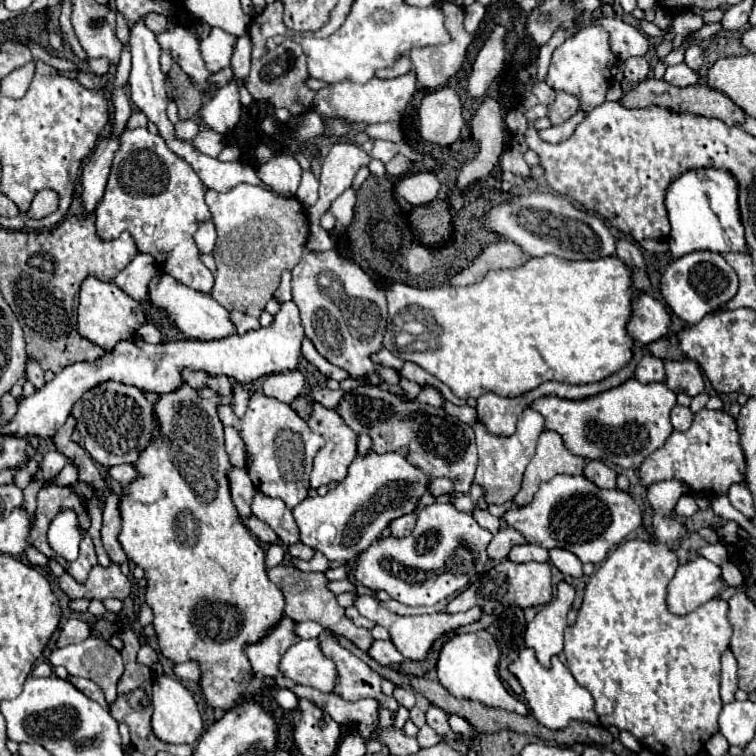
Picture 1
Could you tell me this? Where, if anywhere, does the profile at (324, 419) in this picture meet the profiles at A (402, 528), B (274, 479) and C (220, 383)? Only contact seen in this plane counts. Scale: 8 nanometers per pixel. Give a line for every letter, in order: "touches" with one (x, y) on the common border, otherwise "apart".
A: apart
B: touches (316, 451)
C: apart

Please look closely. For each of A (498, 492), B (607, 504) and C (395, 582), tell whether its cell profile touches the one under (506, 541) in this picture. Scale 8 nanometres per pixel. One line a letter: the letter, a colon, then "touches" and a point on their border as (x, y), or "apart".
A: apart
B: touches (517, 531)
C: touches (486, 547)

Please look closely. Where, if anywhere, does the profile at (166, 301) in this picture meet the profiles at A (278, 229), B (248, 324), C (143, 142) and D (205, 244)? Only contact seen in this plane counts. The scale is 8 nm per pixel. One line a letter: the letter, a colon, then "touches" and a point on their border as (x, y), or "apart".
A: touches (220, 303)
B: touches (234, 323)
C: touches (195, 290)
D: apart

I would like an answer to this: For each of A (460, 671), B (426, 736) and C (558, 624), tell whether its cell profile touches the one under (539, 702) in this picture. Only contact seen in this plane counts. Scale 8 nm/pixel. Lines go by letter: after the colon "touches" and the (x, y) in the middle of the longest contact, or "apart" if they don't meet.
A: touches (526, 705)
B: apart
C: touches (537, 658)

